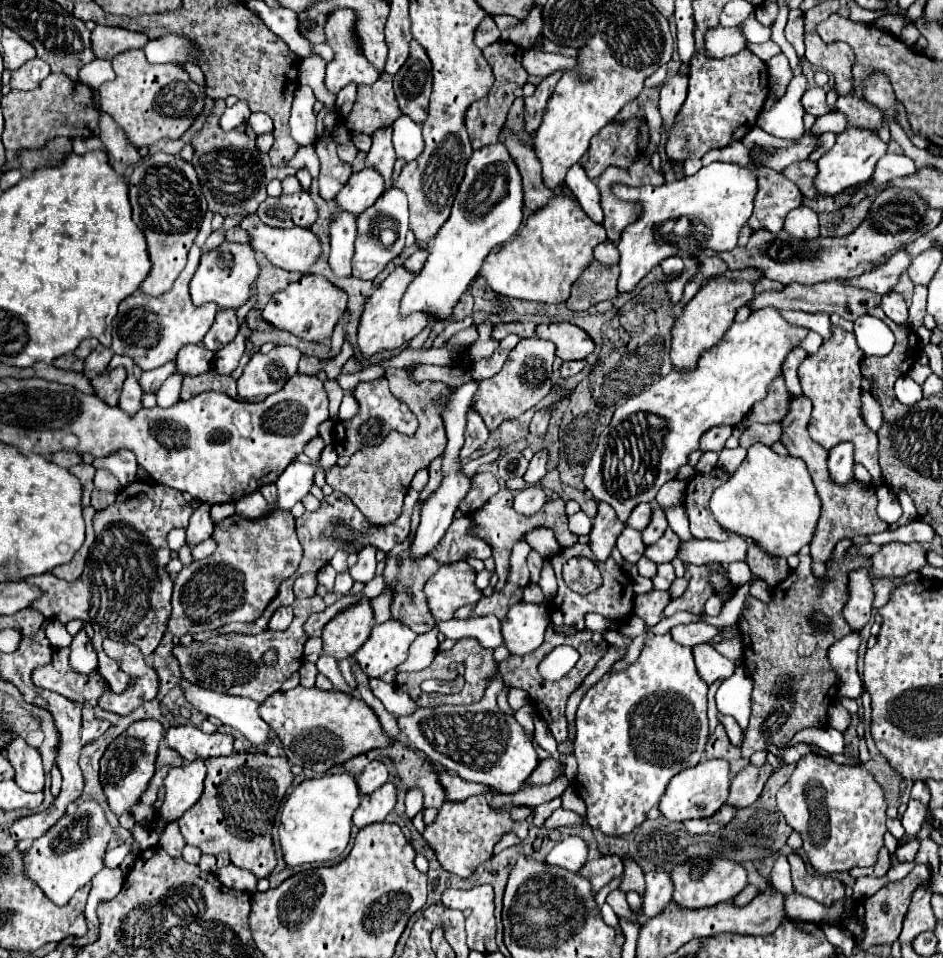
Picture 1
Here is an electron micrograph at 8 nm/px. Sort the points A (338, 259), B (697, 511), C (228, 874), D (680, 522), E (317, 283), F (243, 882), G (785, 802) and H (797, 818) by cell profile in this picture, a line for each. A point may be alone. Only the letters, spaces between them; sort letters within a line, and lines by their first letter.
A
B
C F
D
E
G H

